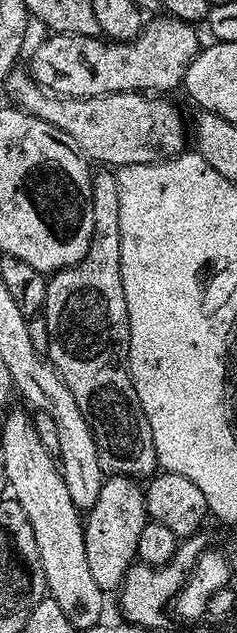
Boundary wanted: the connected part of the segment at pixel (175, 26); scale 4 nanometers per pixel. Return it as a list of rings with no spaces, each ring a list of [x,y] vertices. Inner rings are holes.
[[[159,16],[145,21],[137,38],[129,42],[114,42],[90,34],[53,33],[32,54],[30,73],[39,86],[61,94],[63,98],[103,98],[106,94],[123,94],[125,92],[164,92],[172,90],[183,83],[186,68],[196,59],[202,49],[202,41],[196,35],[197,27],[191,22],[183,22],[171,16]]]

